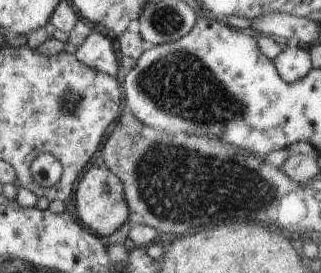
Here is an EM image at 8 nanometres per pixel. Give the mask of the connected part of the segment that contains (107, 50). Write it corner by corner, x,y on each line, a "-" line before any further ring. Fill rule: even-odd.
92,32
84,43
77,47
75,56
84,65
116,78
120,62
114,49
115,44
110,39
100,33

